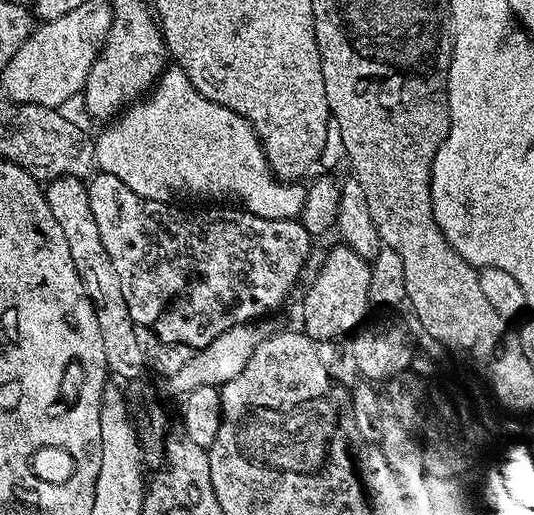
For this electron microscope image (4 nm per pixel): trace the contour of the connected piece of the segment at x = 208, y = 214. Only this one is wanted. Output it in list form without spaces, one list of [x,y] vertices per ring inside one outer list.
[[[103,172],[93,173],[87,179],[88,195],[90,196],[90,208],[94,212],[94,221],[98,224],[98,233],[102,236],[102,244],[106,253],[110,256],[110,264],[114,264],[114,272],[118,272],[118,284],[122,284],[122,296],[126,296],[126,308],[130,308],[130,316],[137,326],[145,326],[154,331],[164,342],[170,344],[186,344],[193,351],[203,351],[205,346],[212,345],[215,338],[220,338],[222,332],[234,330],[241,324],[260,320],[263,314],[268,314],[288,294],[288,289],[300,278],[304,270],[304,261],[312,250],[313,235],[308,233],[303,222],[294,218],[263,218],[254,216],[243,208],[229,208],[224,204],[212,204],[209,210],[183,210],[183,205],[172,202],[159,202],[158,200],[146,200],[138,196],[138,192],[130,192],[122,180],[113,174]]]

